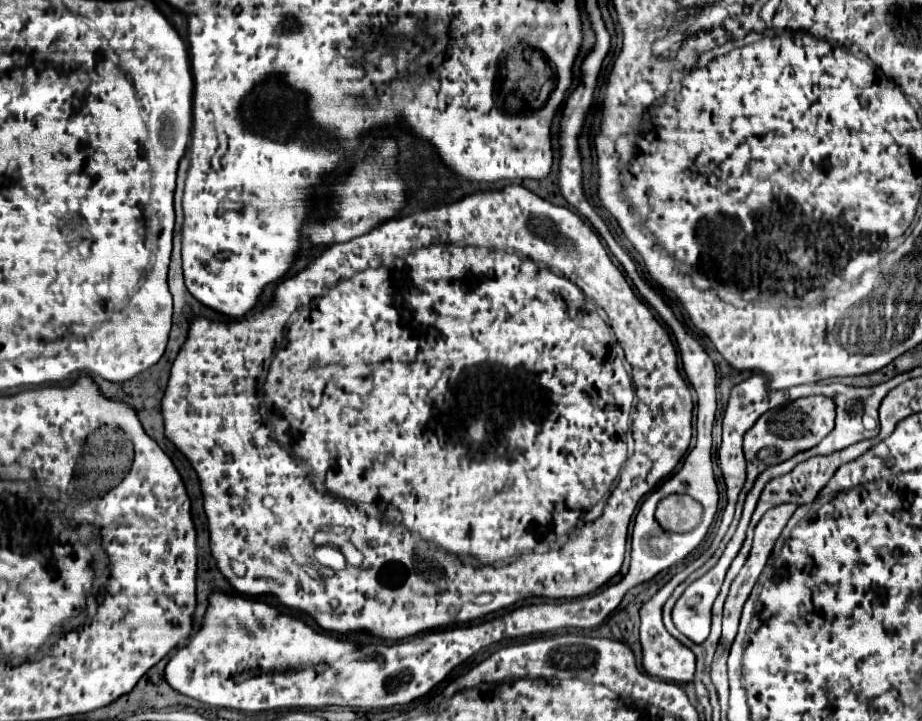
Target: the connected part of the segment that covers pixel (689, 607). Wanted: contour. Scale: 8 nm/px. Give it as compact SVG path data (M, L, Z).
M734 535L734 537L730 539L730 543L726 545L726 549L724 549L720 561L718 561L706 575L702 575L700 579L696 579L696 581L682 593L682 597L680 597L680 599L676 601L676 605L674 605L672 621L674 621L676 629L678 629L680 633L684 633L688 639L692 639L694 643L704 643L706 637L708 637L708 633L710 633L710 617L712 617L712 615L710 615L710 609L712 609L712 603L716 601L716 597L718 597L718 593L720 593L724 575L726 575L730 563L734 561L736 553L738 553L738 551L736 551L736 535Z

